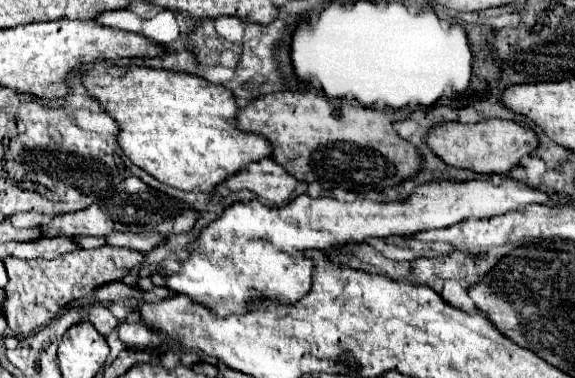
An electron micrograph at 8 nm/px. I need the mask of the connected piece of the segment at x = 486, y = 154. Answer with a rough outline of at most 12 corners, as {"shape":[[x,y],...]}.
{"shape":[[512,120],[444,122],[428,146],[446,164],[506,176],[538,148]]}

